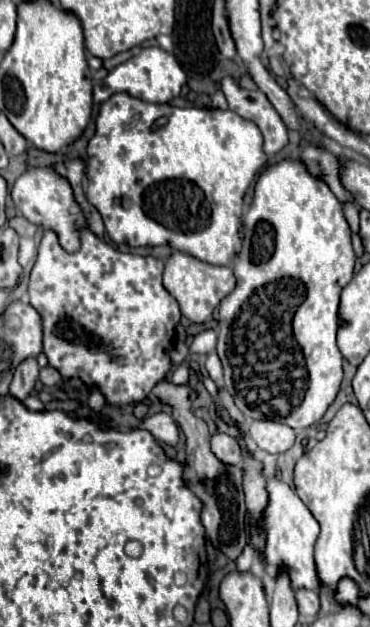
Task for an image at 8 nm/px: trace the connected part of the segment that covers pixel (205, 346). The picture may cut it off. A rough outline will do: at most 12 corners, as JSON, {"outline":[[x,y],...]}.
{"outline":[[212,329],[194,337],[192,353],[214,353],[216,333]]}

